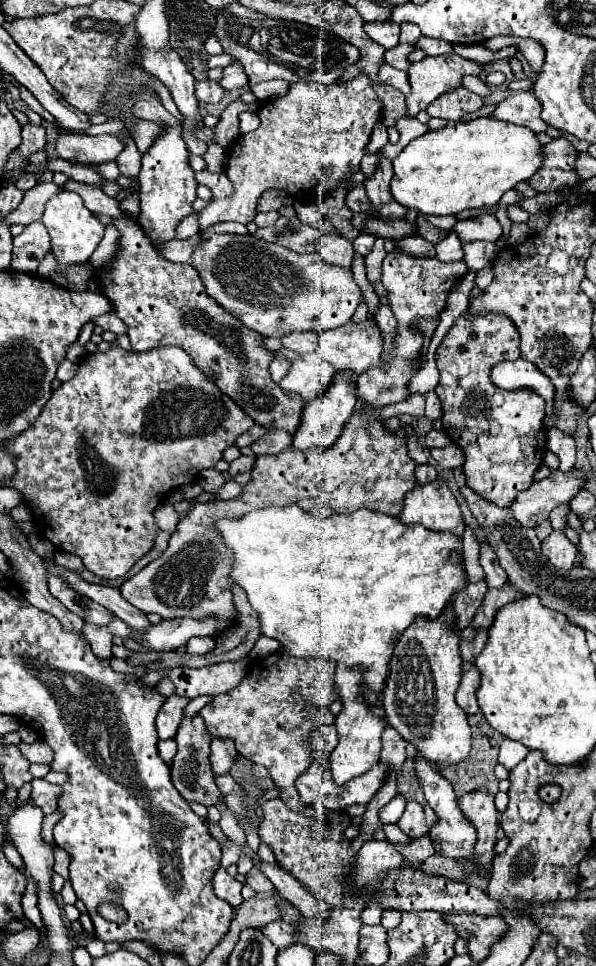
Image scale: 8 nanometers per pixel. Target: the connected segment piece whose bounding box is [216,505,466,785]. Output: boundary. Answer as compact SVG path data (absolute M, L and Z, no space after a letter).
M298 505L258 509L236 521L222 519L216 523L216 529L224 543L234 551L232 579L246 591L250 605L258 611L262 635L278 639L294 657L318 657L336 663L334 687L342 701L342 711L336 715L340 743L330 759L332 777L338 785L344 785L366 773L380 759L380 737L386 719L382 717L382 711L376 711L364 699L362 687L366 685L382 699L390 673L390 659L400 635L418 615L436 619L450 599L466 587L464 567L450 561L452 551L462 551L462 537L448 531L430 531L422 525L404 525L396 517L368 509L358 509L342 517L332 515L328 519L318 519Z

